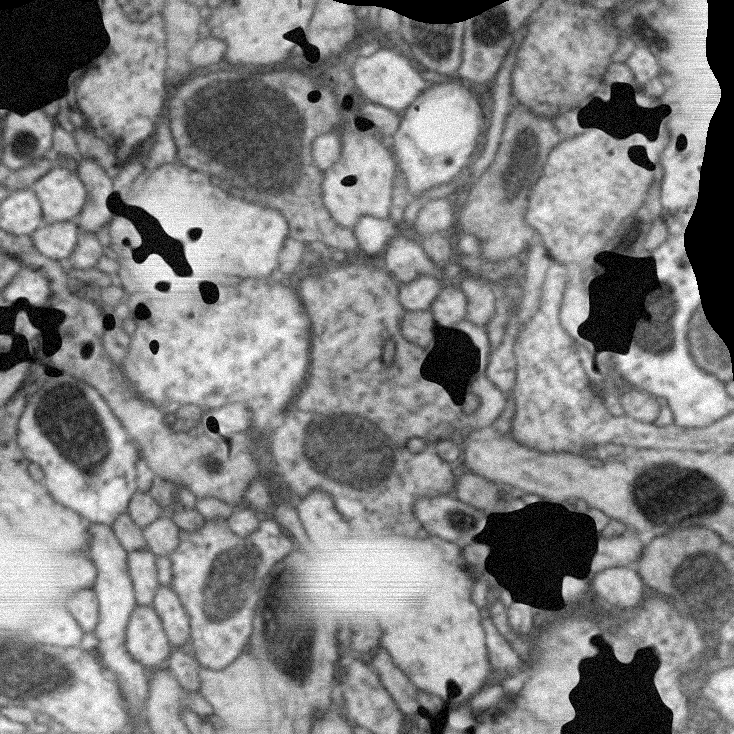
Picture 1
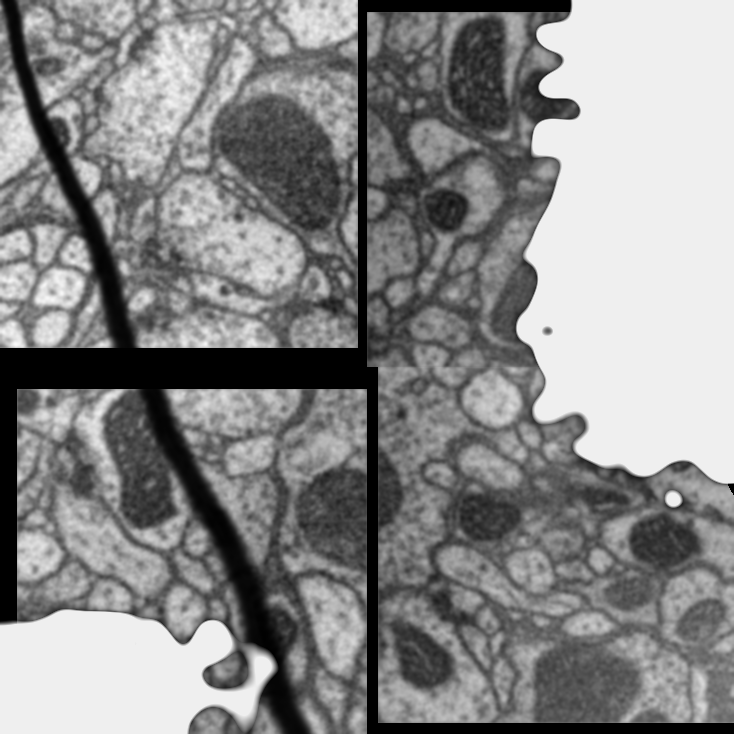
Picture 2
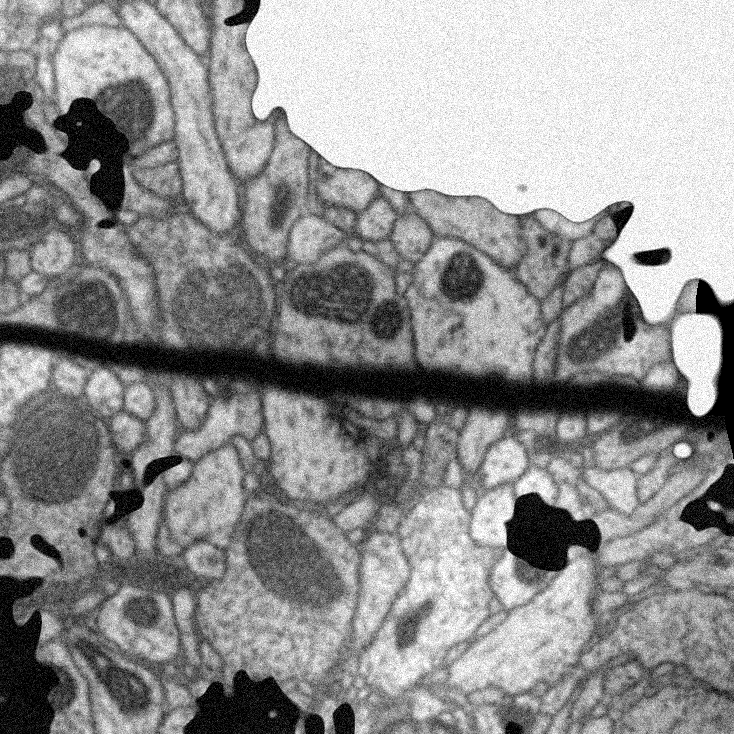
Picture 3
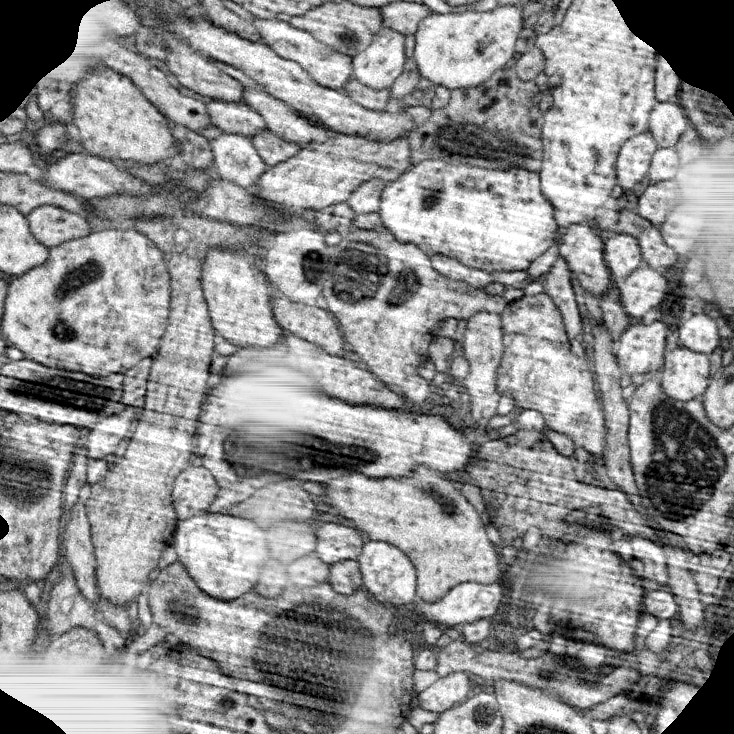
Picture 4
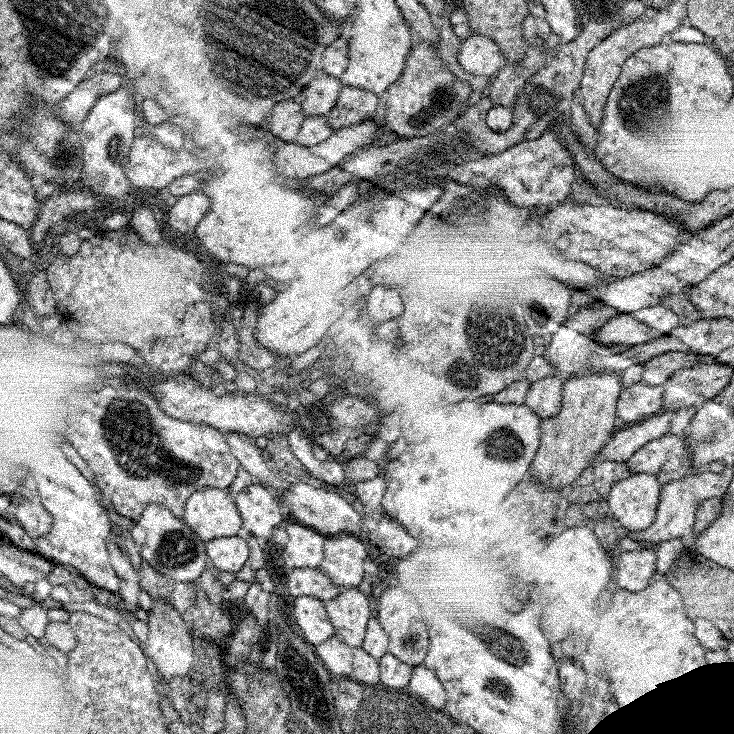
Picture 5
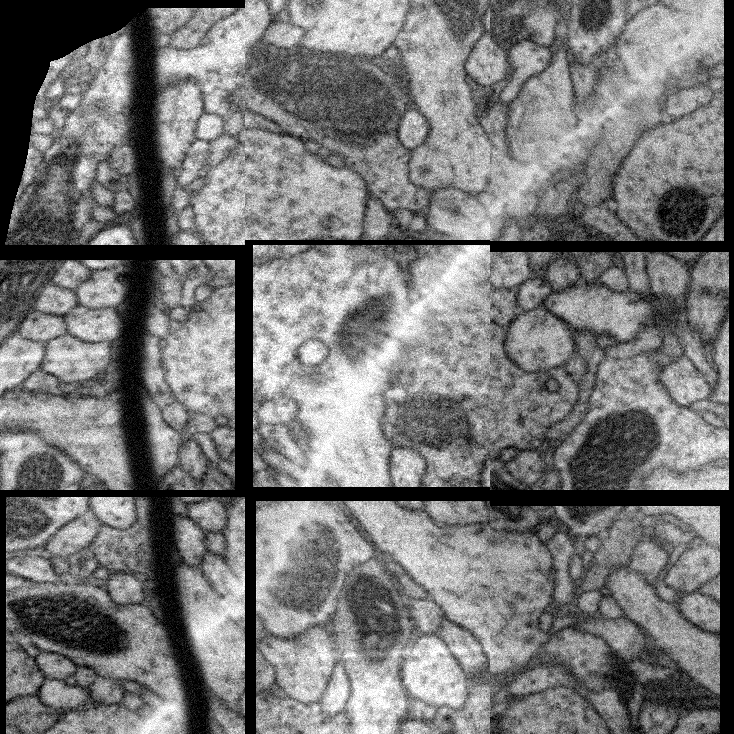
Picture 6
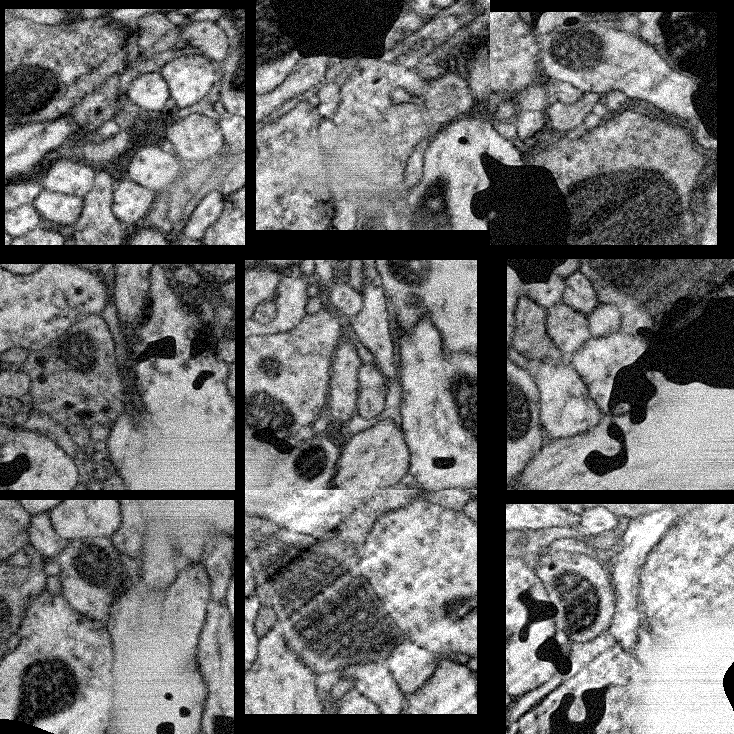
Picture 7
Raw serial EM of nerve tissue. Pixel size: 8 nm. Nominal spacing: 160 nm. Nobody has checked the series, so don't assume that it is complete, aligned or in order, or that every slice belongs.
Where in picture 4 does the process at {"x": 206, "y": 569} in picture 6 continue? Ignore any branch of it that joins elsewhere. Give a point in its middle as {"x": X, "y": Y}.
{"x": 241, "y": 118}

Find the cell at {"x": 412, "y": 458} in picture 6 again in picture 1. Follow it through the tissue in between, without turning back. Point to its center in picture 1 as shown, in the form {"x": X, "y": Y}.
{"x": 326, "y": 529}

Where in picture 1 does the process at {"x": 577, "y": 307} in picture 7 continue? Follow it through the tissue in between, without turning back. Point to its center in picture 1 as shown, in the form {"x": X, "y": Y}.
{"x": 450, "y": 307}

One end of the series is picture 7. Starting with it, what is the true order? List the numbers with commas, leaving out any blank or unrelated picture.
7, 4, 5, 3, 2, 1, 6

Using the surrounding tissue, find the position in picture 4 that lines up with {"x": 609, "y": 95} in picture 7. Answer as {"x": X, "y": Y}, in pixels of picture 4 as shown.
{"x": 422, "y": 733}

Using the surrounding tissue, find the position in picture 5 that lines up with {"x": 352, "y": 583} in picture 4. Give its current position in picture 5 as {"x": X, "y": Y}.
{"x": 287, "y": 112}

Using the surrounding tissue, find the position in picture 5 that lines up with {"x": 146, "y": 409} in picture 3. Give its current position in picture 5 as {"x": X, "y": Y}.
{"x": 294, "y": 146}

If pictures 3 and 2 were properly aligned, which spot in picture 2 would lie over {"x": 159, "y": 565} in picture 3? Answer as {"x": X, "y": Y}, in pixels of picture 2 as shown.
{"x": 434, "y": 216}

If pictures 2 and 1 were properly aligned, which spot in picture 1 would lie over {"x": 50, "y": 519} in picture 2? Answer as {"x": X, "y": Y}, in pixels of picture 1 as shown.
{"x": 8, "y": 516}

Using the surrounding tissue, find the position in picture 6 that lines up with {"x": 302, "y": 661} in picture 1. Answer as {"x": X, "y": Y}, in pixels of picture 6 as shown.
{"x": 379, "y": 648}

